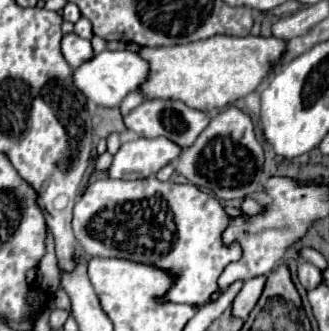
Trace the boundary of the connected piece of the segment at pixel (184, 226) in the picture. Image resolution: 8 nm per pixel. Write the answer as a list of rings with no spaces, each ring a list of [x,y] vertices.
[[[153,175],[147,177],[147,179],[137,179],[137,181],[119,181],[119,179],[99,179],[95,183],[91,183],[87,187],[87,191],[79,197],[79,201],[75,203],[73,207],[73,231],[75,231],[75,239],[79,241],[81,249],[87,253],[87,257],[117,257],[117,259],[129,259],[129,261],[135,261],[135,263],[145,263],[145,265],[151,265],[151,267],[157,267],[157,269],[163,269],[163,271],[169,271],[175,281],[171,285],[171,289],[163,295],[163,297],[157,297],[155,301],[157,303],[183,303],[183,305],[205,305],[209,303],[211,295],[219,291],[219,285],[217,285],[217,279],[219,275],[223,273],[223,269],[229,265],[229,263],[235,263],[241,259],[243,251],[241,251],[241,245],[239,243],[231,243],[231,245],[225,245],[223,243],[223,231],[231,225],[233,217],[227,215],[227,211],[223,209],[223,205],[209,193],[203,193],[201,189],[185,183],[185,185],[179,185],[179,183],[173,183],[173,181],[159,181],[155,179]]]

